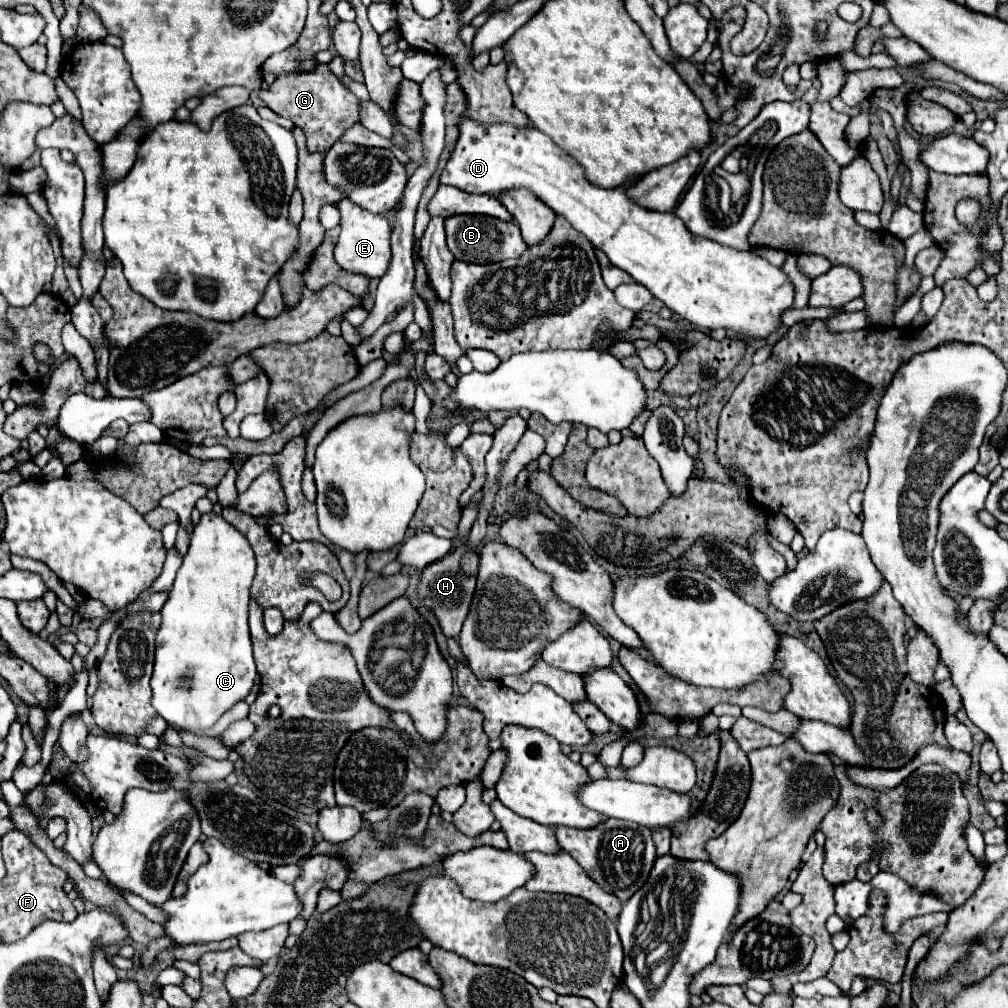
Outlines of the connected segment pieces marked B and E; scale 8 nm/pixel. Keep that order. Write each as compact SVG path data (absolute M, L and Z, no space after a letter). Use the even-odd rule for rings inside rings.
M459 215L445 219L447 231L447 245L455 259L469 261L469 263L491 263L491 261L505 261L517 259L527 245L521 239L519 225L515 221L499 221L497 217L487 215Z
M349 199L335 203L341 213L341 235L335 245L335 261L349 273L361 273L369 279L379 279L389 265L389 221L381 215L373 215Z

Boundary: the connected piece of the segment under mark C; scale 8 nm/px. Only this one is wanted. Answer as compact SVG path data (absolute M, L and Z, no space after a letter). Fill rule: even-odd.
M203 513L193 529L191 545L183 557L183 565L177 571L169 599L161 609L163 621L157 631L157 651L155 651L155 671L151 677L153 707L167 721L193 735L203 735L213 727L219 717L231 709L237 701L245 699L253 689L257 679L257 667L251 653L251 639L247 627L247 607L249 589L255 577L255 553L249 539L233 529L231 523L217 513Z

